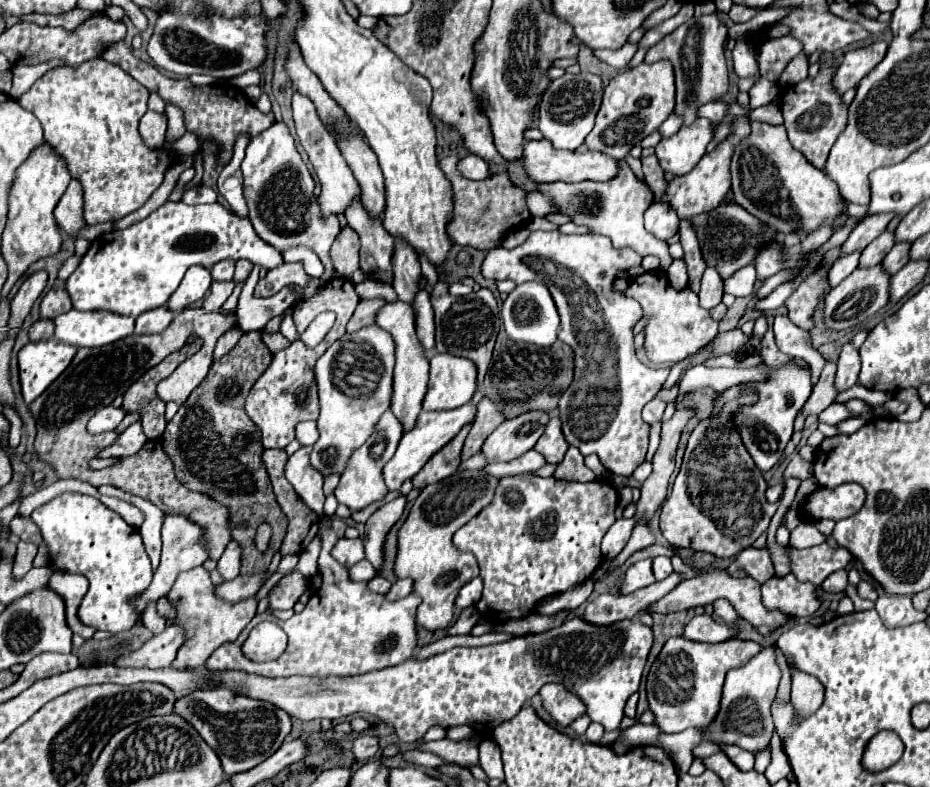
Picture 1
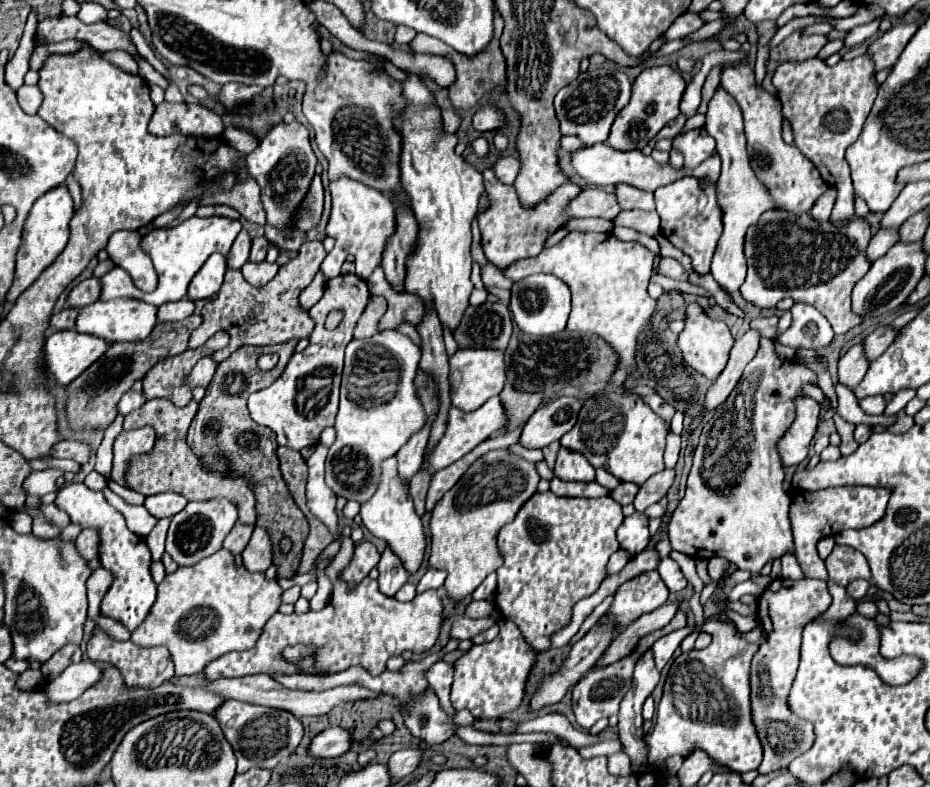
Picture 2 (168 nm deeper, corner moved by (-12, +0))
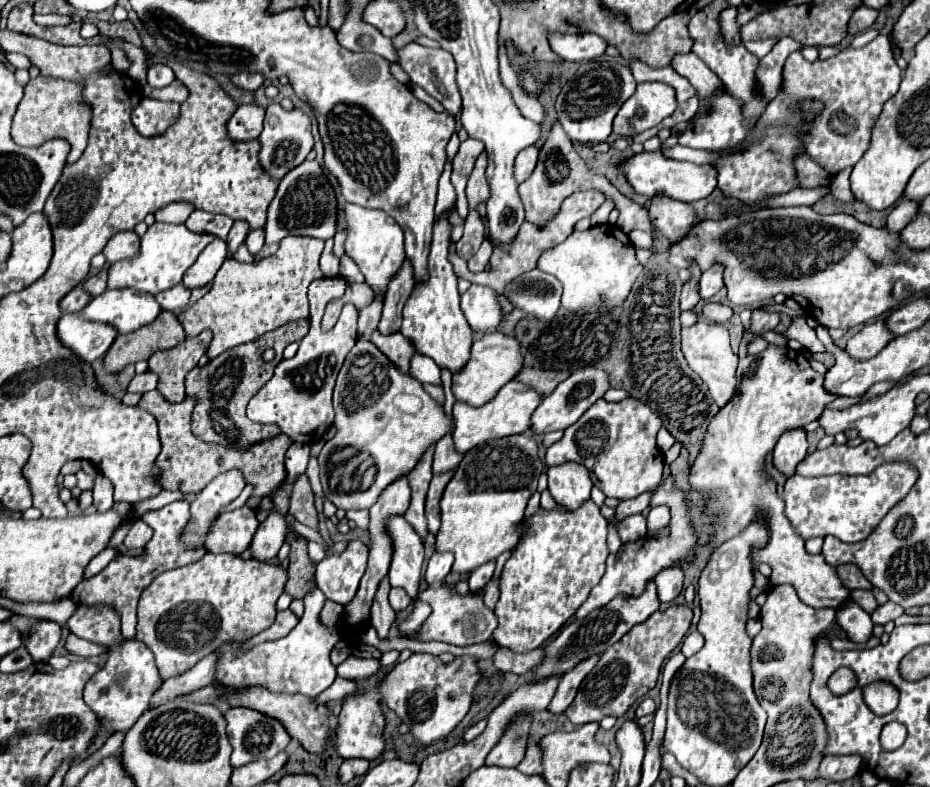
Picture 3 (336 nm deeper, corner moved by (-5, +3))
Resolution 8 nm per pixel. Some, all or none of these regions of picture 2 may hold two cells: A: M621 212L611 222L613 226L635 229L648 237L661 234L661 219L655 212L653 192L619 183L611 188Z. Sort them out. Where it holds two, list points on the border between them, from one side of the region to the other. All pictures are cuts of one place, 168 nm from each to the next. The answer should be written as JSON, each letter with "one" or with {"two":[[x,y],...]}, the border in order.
{"A":{"two":[[621,210],[639,209],[654,212]]}}

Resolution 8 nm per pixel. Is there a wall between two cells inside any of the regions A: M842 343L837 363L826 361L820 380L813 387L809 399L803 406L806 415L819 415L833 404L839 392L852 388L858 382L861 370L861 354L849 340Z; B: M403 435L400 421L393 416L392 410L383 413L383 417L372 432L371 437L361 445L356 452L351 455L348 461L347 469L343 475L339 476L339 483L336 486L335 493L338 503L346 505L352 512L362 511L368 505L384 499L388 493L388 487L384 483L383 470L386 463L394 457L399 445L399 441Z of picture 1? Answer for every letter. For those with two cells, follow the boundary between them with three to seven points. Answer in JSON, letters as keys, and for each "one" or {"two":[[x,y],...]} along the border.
{"A":{"two":[[837,363],[834,386],[838,392]]},"B":"one"}

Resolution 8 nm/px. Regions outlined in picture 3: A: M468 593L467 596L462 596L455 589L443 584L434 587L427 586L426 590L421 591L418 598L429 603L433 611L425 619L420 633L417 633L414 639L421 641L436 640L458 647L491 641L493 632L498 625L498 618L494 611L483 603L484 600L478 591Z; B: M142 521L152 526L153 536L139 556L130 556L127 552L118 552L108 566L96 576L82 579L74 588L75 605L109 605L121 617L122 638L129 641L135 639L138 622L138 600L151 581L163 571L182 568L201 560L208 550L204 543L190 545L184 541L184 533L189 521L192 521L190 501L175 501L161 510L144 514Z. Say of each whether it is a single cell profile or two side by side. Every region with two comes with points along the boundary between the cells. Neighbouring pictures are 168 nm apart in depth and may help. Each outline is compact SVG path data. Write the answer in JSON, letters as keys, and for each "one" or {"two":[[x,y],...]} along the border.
{"A":"one","B":"one"}

